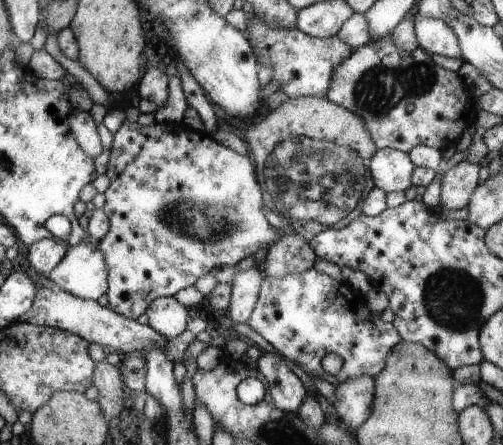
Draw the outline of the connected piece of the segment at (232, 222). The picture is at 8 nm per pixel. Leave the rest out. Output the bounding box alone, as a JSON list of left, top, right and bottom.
[98,121,279,321]

